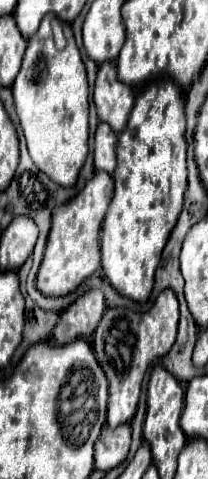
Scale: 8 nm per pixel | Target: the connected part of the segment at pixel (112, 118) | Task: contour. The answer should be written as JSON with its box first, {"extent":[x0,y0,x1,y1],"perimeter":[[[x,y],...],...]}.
{"extent":[94,61,134,131],"perimeter":[[[106,61],[100,65],[94,87],[94,103],[100,121],[110,123],[114,131],[122,131],[128,121],[128,113],[134,105],[134,91],[130,85],[118,81],[116,65]]]}

